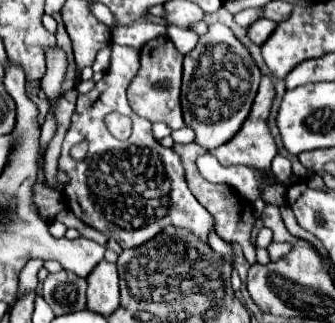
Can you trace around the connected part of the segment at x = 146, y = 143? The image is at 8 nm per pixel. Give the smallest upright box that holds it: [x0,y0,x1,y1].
[59,45,213,249]

